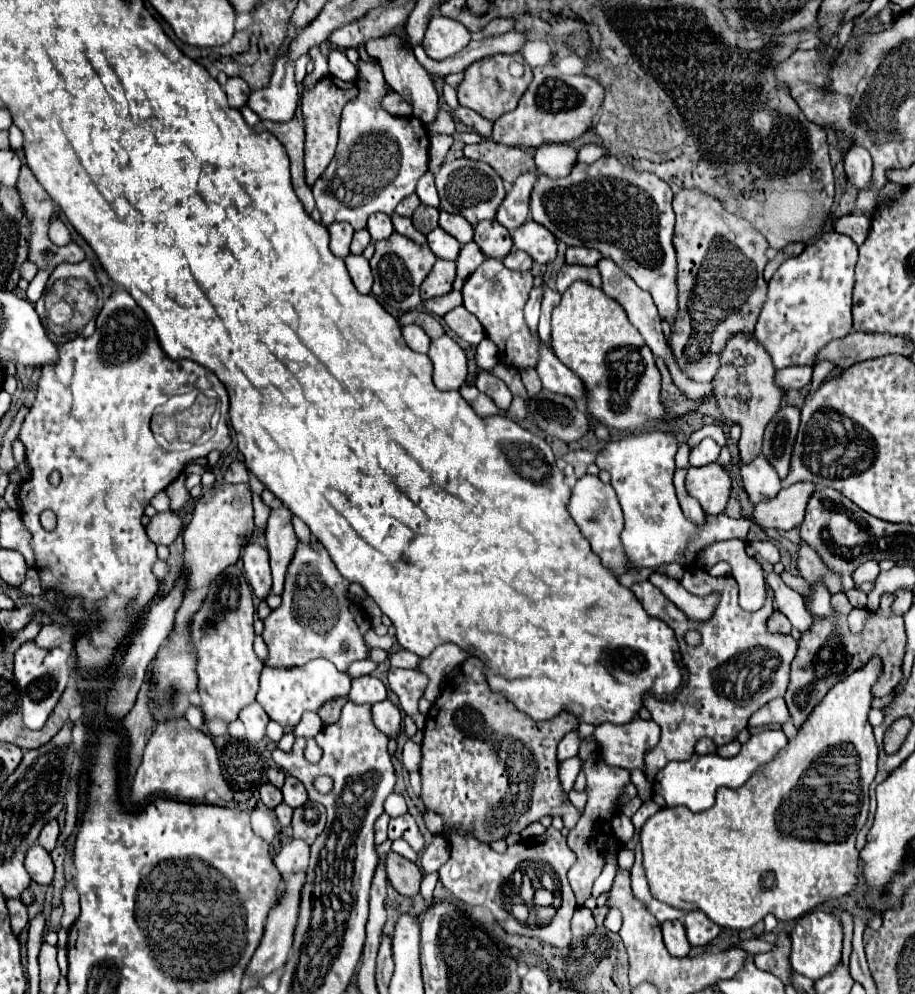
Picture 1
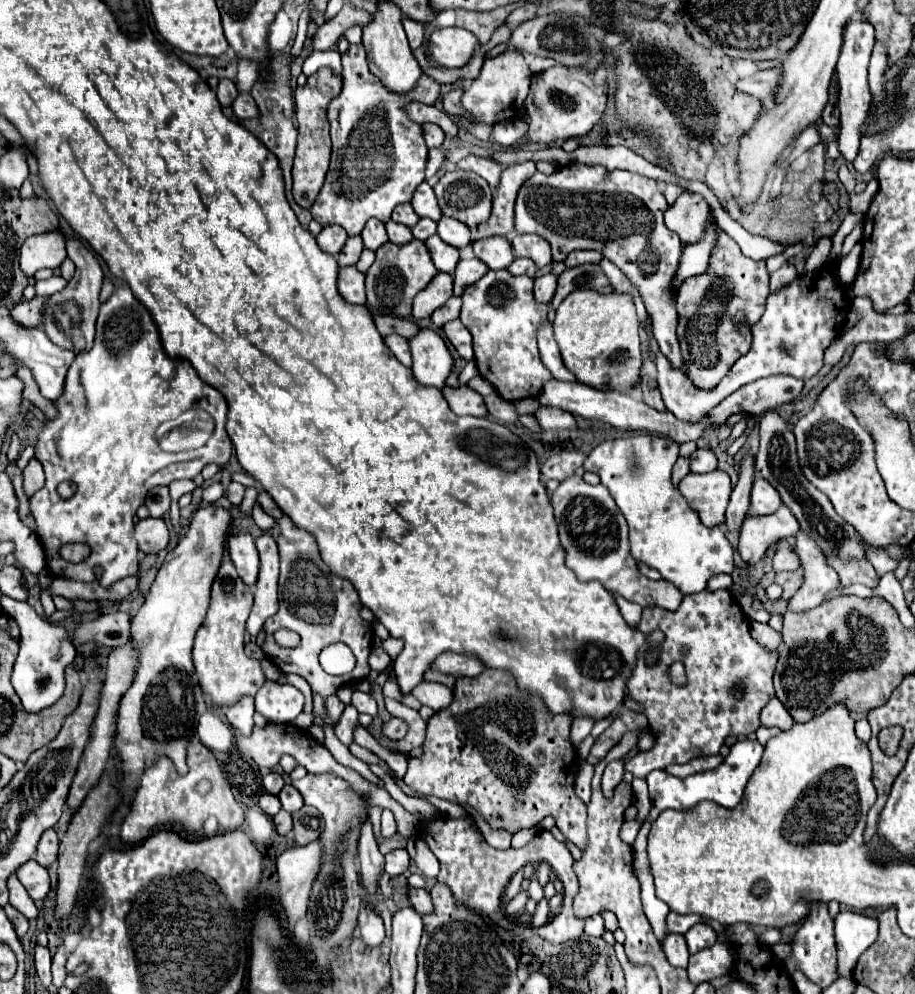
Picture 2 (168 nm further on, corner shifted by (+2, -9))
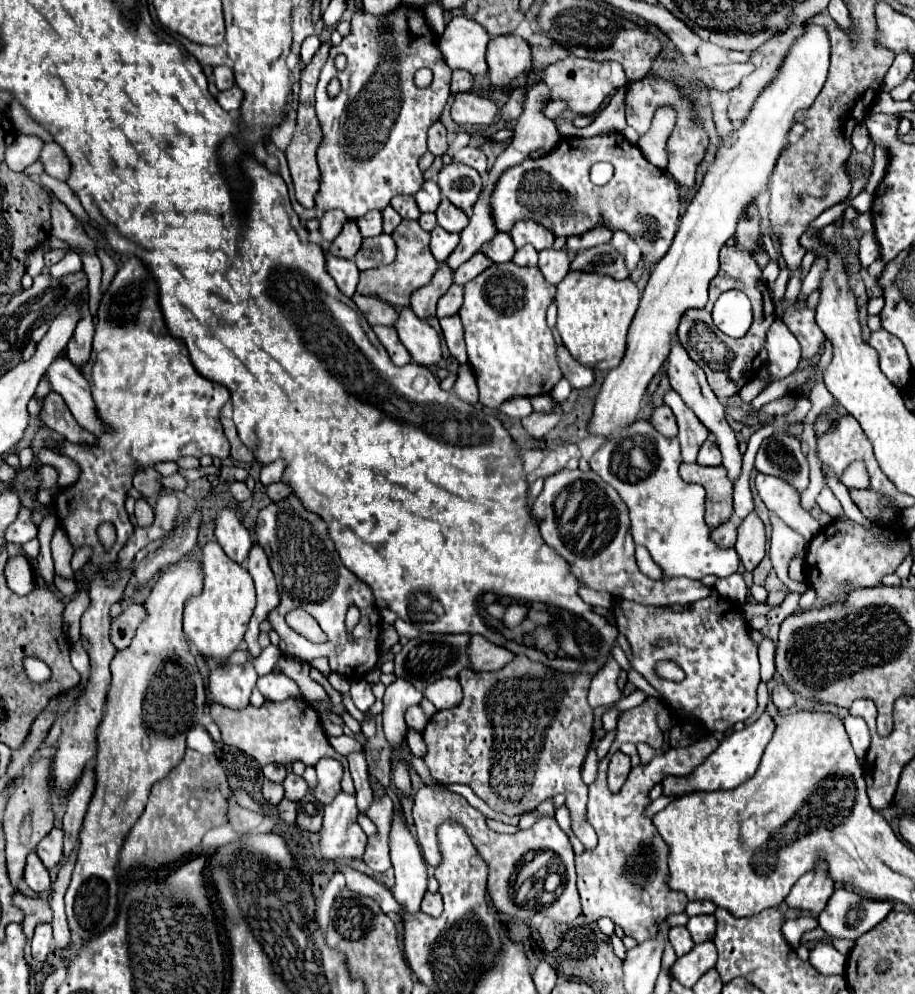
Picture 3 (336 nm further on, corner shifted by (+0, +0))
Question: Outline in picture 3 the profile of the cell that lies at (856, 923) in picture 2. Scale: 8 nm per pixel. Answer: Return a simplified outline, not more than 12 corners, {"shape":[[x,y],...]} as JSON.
{"shape":[[836,889],[820,913],[820,927],[858,939],[890,911],[848,889]]}

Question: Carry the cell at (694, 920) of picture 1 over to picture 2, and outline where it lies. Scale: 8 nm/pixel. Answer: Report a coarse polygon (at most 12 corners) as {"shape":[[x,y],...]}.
{"shape":[[704,922],[692,926],[684,936],[690,954],[718,942],[718,934]]}

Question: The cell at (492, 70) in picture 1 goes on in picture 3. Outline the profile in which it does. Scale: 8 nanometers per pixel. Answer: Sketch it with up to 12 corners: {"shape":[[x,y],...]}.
{"shape":[[514,33],[492,37],[492,87],[532,67],[530,45]]}

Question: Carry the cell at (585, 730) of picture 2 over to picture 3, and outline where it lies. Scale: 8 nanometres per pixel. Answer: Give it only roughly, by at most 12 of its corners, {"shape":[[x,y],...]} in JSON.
{"shape":[[614,659],[592,677],[588,703],[592,707],[616,703],[622,667]]}

